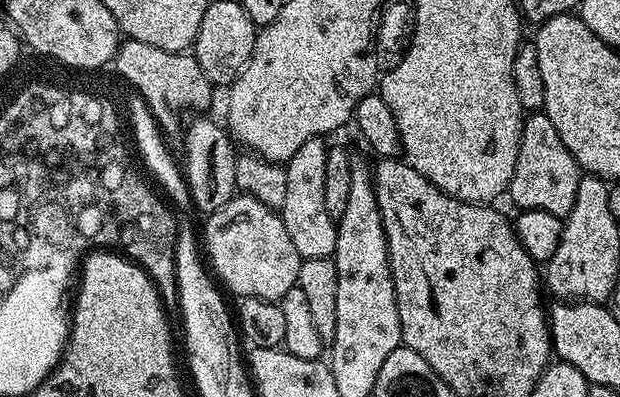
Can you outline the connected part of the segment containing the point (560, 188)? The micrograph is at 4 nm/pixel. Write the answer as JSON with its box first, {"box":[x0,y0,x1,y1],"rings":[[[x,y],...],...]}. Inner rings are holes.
{"box":[507,111,582,219],"rings":[[[544,111],[530,112],[521,123],[519,155],[515,159],[515,171],[509,180],[507,197],[517,204],[518,210],[547,211],[564,219],[569,216],[571,207],[575,207],[575,195],[582,176],[581,166],[577,164],[571,151],[563,147],[563,139],[559,139],[555,123],[551,123]]]}

